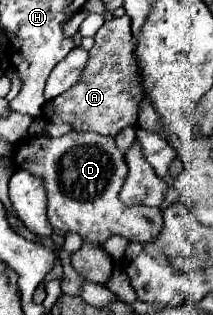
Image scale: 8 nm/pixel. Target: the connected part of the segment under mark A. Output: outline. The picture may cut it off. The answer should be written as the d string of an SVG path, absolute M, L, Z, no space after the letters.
M115 18L115 22L105 22L101 30L97 30L95 46L89 50L87 66L81 70L79 82L67 92L59 94L53 100L43 104L43 118L53 124L71 124L73 130L97 132L101 136L117 136L123 128L137 124L137 106L143 98L137 66L133 56L133 40L131 40L131 24L129 18Z

